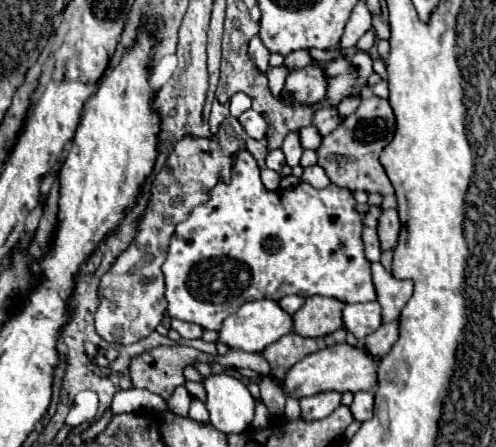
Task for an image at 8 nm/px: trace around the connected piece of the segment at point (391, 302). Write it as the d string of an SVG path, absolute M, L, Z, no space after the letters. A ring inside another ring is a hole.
M381 263L371 265L373 273L373 285L377 291L377 303L381 305L383 323L391 323L401 315L401 309L405 307L407 299L413 293L413 283L395 279L389 271L383 269Z

